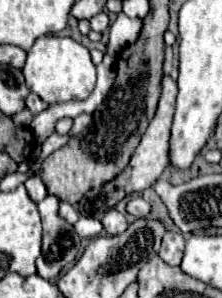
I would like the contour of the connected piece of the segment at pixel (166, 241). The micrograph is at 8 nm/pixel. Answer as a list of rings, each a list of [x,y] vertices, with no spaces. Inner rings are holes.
[[[169,230],[165,236],[163,236],[163,246],[161,246],[161,252],[159,256],[171,264],[171,266],[179,266],[181,264],[181,258],[183,258],[183,248],[185,248],[185,238],[179,230]]]

